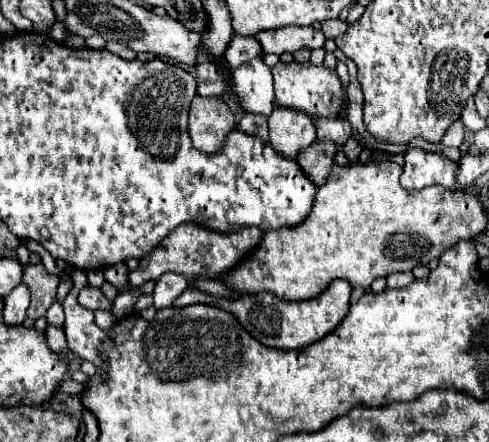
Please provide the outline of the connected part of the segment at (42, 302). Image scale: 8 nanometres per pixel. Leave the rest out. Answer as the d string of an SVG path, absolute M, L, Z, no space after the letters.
M34 264L34 266L24 268L24 284L30 288L30 294L32 294L28 318L38 320L46 314L46 310L56 300L58 282L60 282L58 276L48 274L42 264Z

